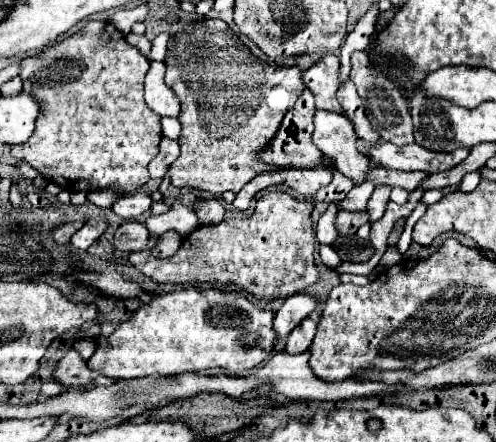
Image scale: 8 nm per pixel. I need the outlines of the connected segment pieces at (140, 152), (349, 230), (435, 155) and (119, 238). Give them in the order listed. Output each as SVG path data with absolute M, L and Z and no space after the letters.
M88 22L74 36L60 44L40 52L38 56L22 58L20 78L22 90L36 94L44 102L44 110L36 120L32 138L24 144L12 146L12 156L28 162L46 180L56 182L68 192L94 192L104 188L132 194L148 180L148 162L158 154L158 142L162 138L160 116L152 112L144 102L144 74L148 72L148 58L132 46L124 34L120 34L110 22Z
M340 210L338 218L336 218L336 228L342 236L352 236L366 222L368 222L366 210L364 212L344 212L344 210Z
M378 142L374 144L364 156L372 164L380 164L382 168L394 168L394 170L422 170L428 174L448 170L456 164L460 164L470 150L454 150L454 152L430 152L424 150L418 144L408 146L396 146L390 142Z
M124 222L114 234L114 246L122 252L142 252L148 250L148 236L142 222Z

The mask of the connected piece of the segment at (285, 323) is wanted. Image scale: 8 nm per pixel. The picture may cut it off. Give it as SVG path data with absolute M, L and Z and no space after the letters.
M294 294L294 296L286 298L274 316L272 330L274 330L276 338L288 336L290 330L294 330L310 312L314 312L316 304L318 304L318 300L308 294Z

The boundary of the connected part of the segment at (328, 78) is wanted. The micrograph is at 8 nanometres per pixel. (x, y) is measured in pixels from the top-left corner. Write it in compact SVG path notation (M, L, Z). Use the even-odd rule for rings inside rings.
M326 54L318 64L314 64L308 72L304 72L304 84L308 90L312 90L316 98L316 108L342 114L340 104L336 100L336 90L340 84L338 76L340 76L340 60L334 54Z

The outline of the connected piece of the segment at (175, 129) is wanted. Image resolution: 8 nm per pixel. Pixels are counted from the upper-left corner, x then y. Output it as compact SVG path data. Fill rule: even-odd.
M162 118L162 130L166 130L166 136L178 138L180 136L180 122L176 118Z

